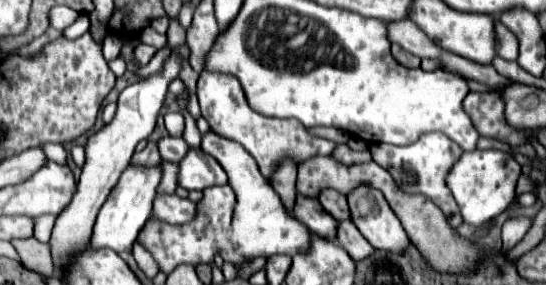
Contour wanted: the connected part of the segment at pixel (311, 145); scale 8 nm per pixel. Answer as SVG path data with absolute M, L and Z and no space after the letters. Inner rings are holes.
M203 71L197 83L197 97L199 97L201 113L209 121L211 129L225 139L233 139L241 143L253 155L261 173L267 179L273 173L275 163L283 157L293 157L299 163L309 155L331 155L335 149L333 141L309 135L307 129L301 127L301 123L297 123L295 119L277 119L277 117L265 117L255 113L243 95L243 87L239 79L233 75Z

